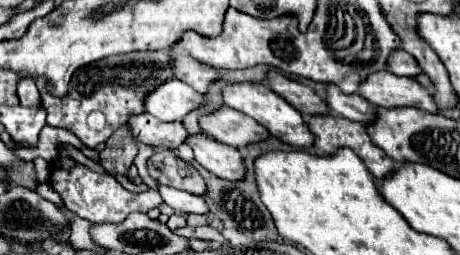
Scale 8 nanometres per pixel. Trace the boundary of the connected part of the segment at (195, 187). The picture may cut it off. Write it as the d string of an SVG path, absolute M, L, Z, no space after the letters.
M172 150L156 152L148 160L148 172L162 186L186 190L186 192L196 194L196 196L202 196L208 192L206 182L198 174L198 170L190 162L180 160Z

